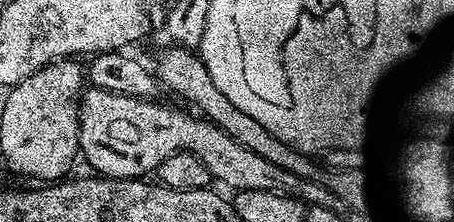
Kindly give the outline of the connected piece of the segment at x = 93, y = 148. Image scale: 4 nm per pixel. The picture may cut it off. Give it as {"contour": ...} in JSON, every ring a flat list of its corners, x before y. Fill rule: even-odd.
{"contour":[[90,88,78,102,78,149,91,171,107,178,142,178,157,171,158,165,178,150,195,154,208,168,211,179,231,186,231,191,264,190,290,194,311,206,329,206,332,195,321,181,301,178,269,160,248,152,244,144,236,144,228,132,214,122,208,122,193,113,185,114,174,106,165,106,162,100,133,98,113,94,108,90],[191,114,191,115,190,115],[194,117,194,118,193,118]]}

